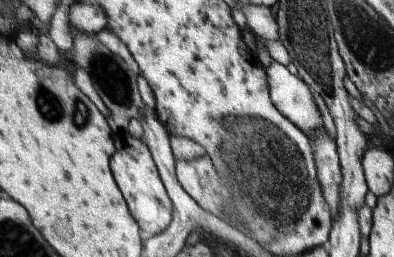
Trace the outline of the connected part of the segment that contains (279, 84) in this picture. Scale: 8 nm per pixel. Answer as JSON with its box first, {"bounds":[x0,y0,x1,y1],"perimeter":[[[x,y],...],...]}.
{"bounds":[265,62,324,140],"perimeter":[[[273,62],[265,72],[276,109],[312,140],[313,134],[320,132],[324,125],[321,111],[307,83],[278,62]]]}

